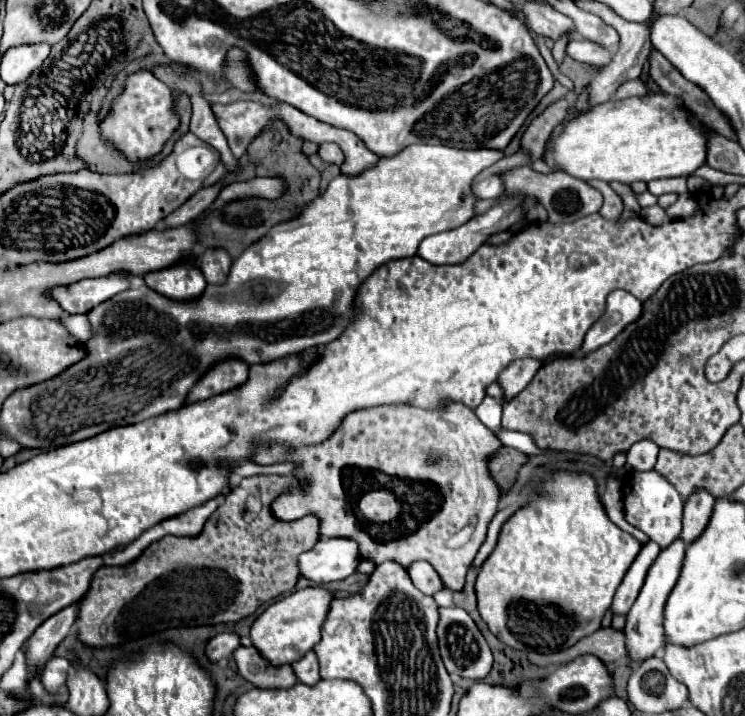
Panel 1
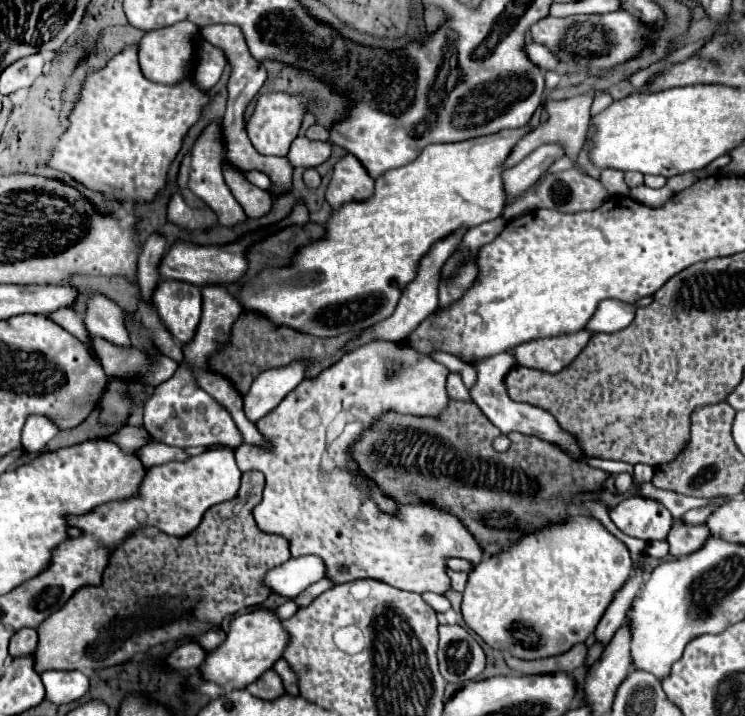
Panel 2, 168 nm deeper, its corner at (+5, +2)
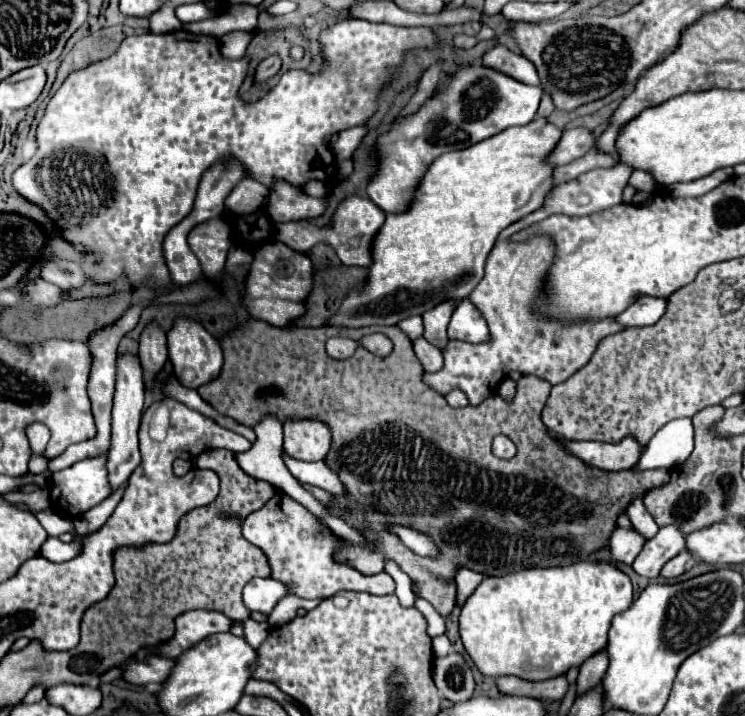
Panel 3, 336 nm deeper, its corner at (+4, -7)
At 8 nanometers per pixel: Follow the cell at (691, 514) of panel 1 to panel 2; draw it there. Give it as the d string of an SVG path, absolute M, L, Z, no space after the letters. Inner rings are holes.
M676 519L674 527L670 531L670 537L668 537L670 555L672 557L682 557L682 555L694 553L708 539L708 535L710 535L710 531L708 531L706 523L702 523L702 525L688 525L688 523Z

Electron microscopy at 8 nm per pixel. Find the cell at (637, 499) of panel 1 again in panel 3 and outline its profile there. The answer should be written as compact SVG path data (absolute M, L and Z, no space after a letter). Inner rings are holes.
M615 528L615 532L611 534L611 540L609 540L611 560L631 566L633 560L635 560L635 556L637 556L639 550L643 548L643 542L645 542L645 540L639 536L637 530Z

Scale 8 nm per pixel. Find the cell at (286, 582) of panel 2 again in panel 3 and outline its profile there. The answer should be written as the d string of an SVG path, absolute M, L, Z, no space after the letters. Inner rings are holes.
M253 578L243 588L243 604L251 612L269 614L283 596L287 596L287 588L271 578Z

